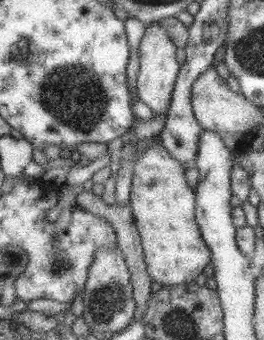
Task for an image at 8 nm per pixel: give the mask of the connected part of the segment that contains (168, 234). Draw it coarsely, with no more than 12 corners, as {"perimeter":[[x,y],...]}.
{"perimeter":[[162,143],[135,163],[132,207],[151,278],[214,259],[187,169]]}

